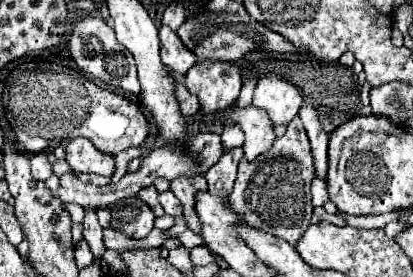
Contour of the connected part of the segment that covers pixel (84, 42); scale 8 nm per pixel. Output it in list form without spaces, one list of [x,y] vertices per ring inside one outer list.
[[[84,18],[84,20],[80,20],[72,30],[68,46],[70,46],[70,54],[72,54],[74,62],[78,64],[78,68],[82,72],[88,72],[88,74],[92,74],[92,78],[102,80],[102,82],[106,82],[114,88],[120,88],[122,92],[140,94],[140,82],[136,78],[134,56],[130,56],[130,52],[120,46],[120,42],[116,38],[116,32],[102,18]]]

